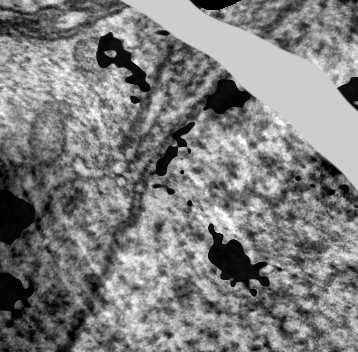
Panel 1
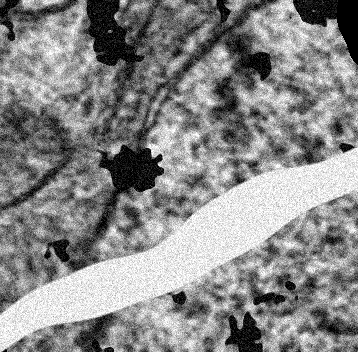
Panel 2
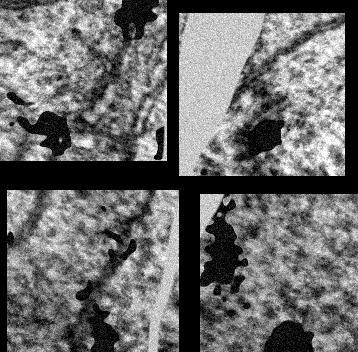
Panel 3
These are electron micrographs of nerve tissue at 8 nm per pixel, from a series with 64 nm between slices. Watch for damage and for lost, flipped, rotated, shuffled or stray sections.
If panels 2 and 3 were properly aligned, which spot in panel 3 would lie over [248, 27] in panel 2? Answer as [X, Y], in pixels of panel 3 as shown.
[274, 72]

